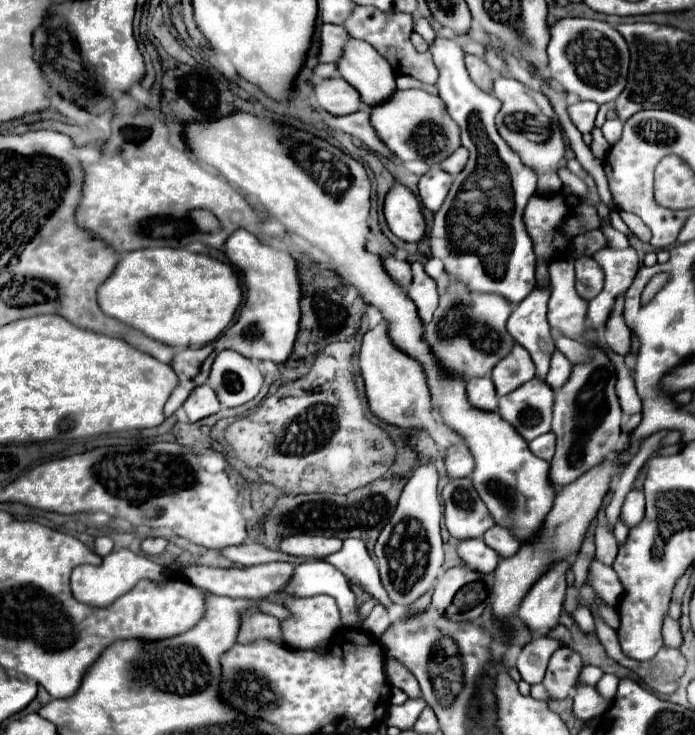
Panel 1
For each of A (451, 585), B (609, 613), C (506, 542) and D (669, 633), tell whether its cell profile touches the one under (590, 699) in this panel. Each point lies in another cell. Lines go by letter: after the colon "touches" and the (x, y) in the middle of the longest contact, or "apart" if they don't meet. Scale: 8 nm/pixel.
A: apart
B: apart
C: apart
D: apart

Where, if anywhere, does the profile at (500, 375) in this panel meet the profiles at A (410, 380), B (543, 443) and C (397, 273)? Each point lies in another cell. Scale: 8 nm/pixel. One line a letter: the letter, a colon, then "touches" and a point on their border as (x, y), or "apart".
A: apart
B: apart
C: apart

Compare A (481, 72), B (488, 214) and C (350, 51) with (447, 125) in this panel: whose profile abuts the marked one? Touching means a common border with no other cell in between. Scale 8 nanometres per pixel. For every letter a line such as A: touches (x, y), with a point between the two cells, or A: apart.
A: apart
B: touches (451, 117)
C: touches (385, 100)

